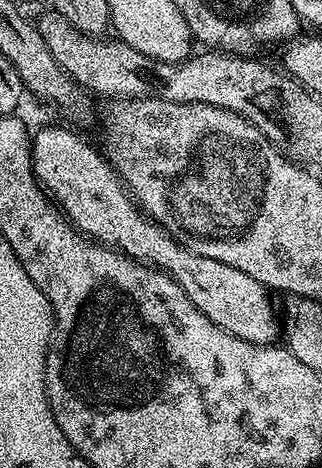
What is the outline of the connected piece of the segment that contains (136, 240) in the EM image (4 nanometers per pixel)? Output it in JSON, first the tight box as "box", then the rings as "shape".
{"box":[31,127,281,344],"shape":[[[67,127],[67,128],[43,128],[40,130],[39,133],[37,131],[34,133],[33,139],[31,141],[31,169],[33,169],[33,171],[35,172],[35,178],[36,178],[36,180],[39,181],[39,187],[44,189],[46,191],[47,195],[50,196],[51,199],[54,200],[55,203],[59,205],[60,212],[62,212],[63,215],[66,216],[67,219],[71,221],[71,224],[74,226],[74,228],[76,228],[78,231],[82,232],[84,236],[92,239],[98,243],[105,244],[105,245],[107,245],[108,248],[114,248],[120,252],[122,252],[123,255],[130,256],[132,260],[138,260],[140,264],[150,264],[150,265],[158,268],[160,272],[165,272],[165,273],[167,273],[168,276],[172,276],[172,278],[174,278],[174,280],[177,282],[177,286],[181,286],[181,290],[185,290],[185,294],[189,298],[189,302],[193,302],[193,306],[197,306],[197,310],[201,310],[201,314],[205,314],[205,318],[209,318],[209,322],[213,322],[221,330],[225,330],[229,334],[233,334],[234,336],[236,336],[237,338],[241,338],[245,342],[253,342],[254,344],[275,344],[276,341],[278,341],[281,336],[281,320],[280,320],[280,317],[277,315],[277,308],[276,308],[276,316],[275,316],[275,308],[273,305],[271,305],[272,293],[269,291],[269,289],[267,289],[267,287],[265,287],[264,284],[262,284],[261,282],[257,282],[257,278],[249,278],[249,274],[245,274],[244,272],[242,272],[242,270],[233,270],[233,266],[225,266],[225,262],[216,262],[214,260],[214,258],[201,258],[201,254],[193,254],[193,250],[189,250],[185,246],[181,246],[179,243],[177,243],[174,240],[174,238],[172,238],[171,235],[169,235],[169,233],[164,232],[163,229],[160,228],[159,225],[156,224],[151,219],[151,217],[146,216],[146,214],[143,213],[142,208],[140,208],[139,205],[135,203],[134,199],[132,199],[132,197],[130,195],[128,195],[128,193],[125,191],[124,185],[121,183],[115,169],[112,168],[110,163],[108,163],[108,161],[105,159],[104,153],[102,151],[100,151],[100,149],[98,147],[96,147],[96,145],[95,145],[95,148],[96,148],[95,149],[93,145],[86,144],[86,142],[83,141],[82,138],[79,137],[77,133],[70,132],[70,130],[71,131],[75,131],[75,130],[72,130],[70,127]]]}

